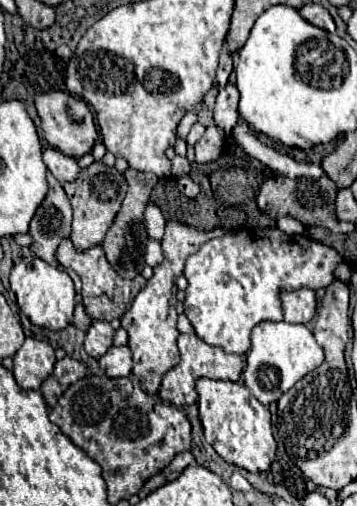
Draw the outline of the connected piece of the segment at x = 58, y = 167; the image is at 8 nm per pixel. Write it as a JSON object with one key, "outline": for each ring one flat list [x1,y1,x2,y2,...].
{"outline":[[53,147,43,149,43,161,45,161,47,169,55,175,57,181,65,183,65,181,77,179,77,173,79,173,77,161,69,155,63,155,59,149,53,149]]}

